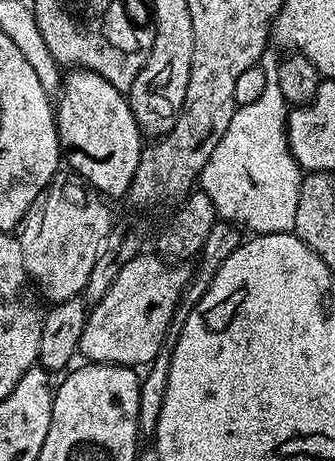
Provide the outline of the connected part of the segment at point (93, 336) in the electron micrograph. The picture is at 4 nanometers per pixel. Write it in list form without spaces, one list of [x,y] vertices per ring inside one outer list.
[[[139,254],[119,270],[111,290],[88,309],[79,349],[86,361],[95,364],[148,366],[166,347],[165,335],[173,324],[177,303],[189,285],[190,269],[181,262],[170,262],[156,254]]]

